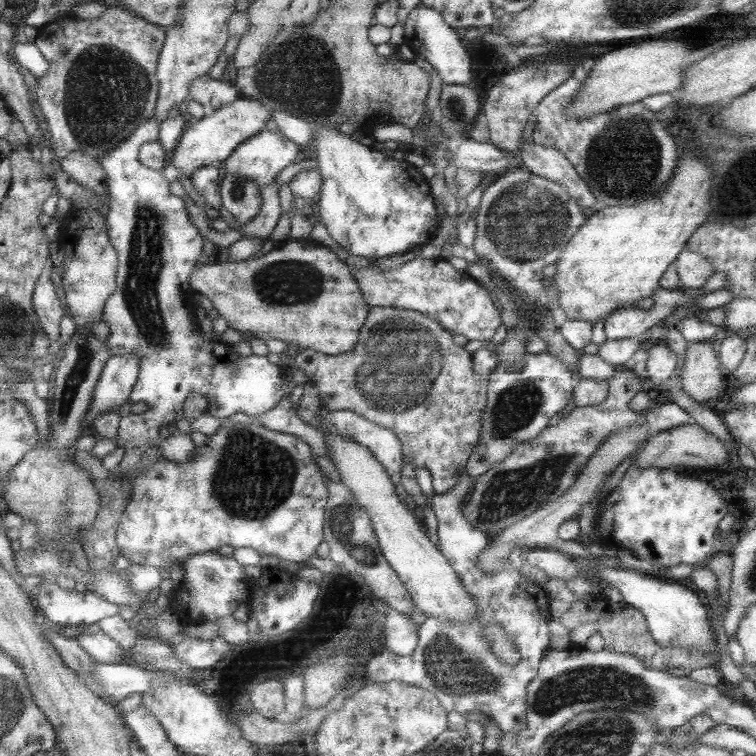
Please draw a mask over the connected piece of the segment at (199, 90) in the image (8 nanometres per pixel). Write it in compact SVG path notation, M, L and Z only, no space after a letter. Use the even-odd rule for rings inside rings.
M205 75L192 84L191 99L204 104L208 116L224 106L234 104L240 98L242 92L233 81L223 82Z

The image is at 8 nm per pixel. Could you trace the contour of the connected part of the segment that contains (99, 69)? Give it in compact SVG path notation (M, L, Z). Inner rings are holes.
M110 7L101 17L93 20L81 20L76 17L76 20L70 22L68 26L62 26L62 28L60 28L60 24L46 23L46 26L40 30L36 43L42 50L42 53L48 58L51 68L47 76L38 79L37 102L40 104L50 127L48 135L51 137L51 148L56 154L55 162L64 162L64 159L72 154L72 151L82 151L82 153L96 156L104 162L104 157L108 156L108 153L112 153L114 148L118 148L124 142L130 140L144 124L148 123L148 120L155 117L160 98L159 65L161 53L163 52L164 45L167 43L167 32L168 30L160 27L158 24L139 18L127 7Z

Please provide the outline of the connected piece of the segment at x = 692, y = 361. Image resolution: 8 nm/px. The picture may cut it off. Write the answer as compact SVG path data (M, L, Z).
M691 342L680 370L682 390L696 402L726 395L730 383L722 372L715 342Z

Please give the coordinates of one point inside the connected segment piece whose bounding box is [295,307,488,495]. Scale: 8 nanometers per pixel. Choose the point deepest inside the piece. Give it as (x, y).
(406, 373)

